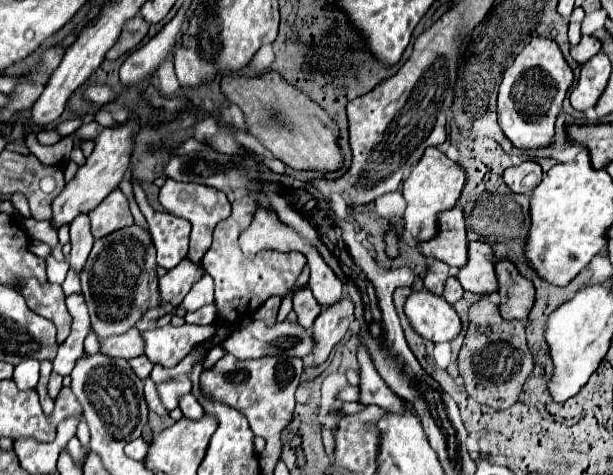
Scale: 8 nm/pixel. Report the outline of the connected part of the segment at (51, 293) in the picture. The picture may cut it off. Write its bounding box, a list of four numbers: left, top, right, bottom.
[19,280,71,342]

